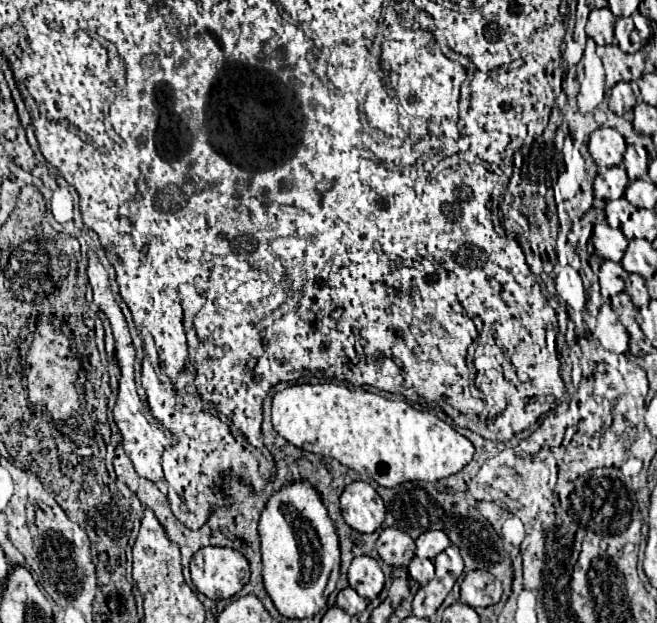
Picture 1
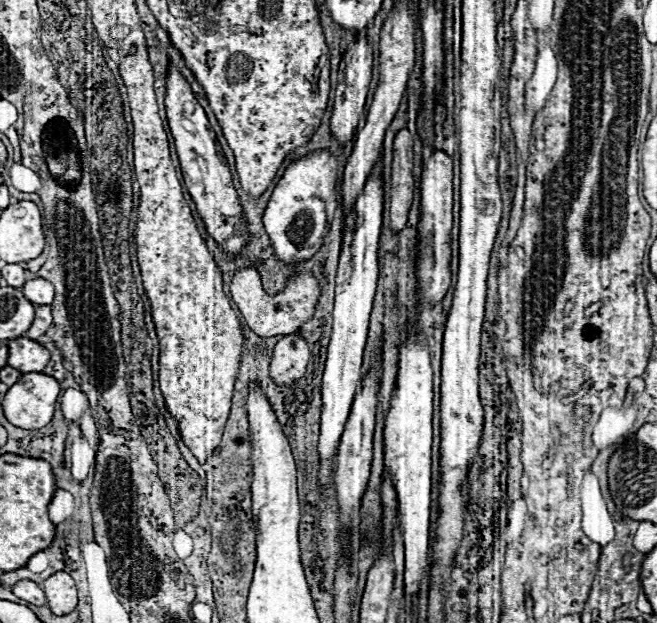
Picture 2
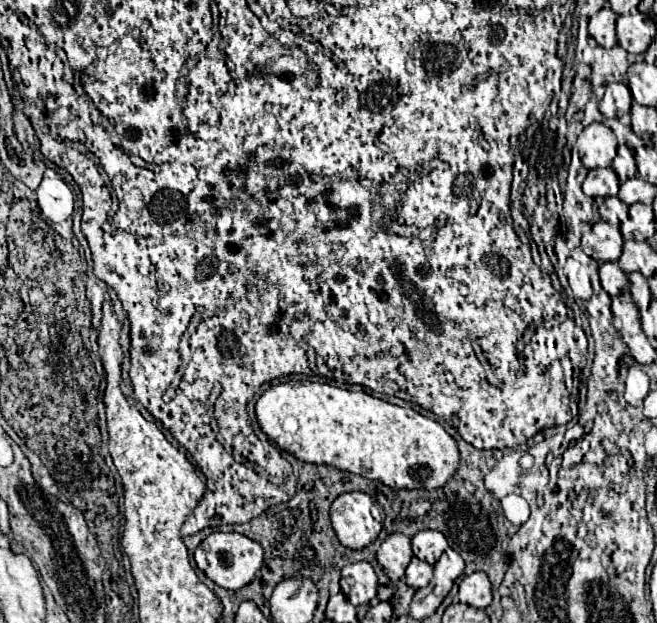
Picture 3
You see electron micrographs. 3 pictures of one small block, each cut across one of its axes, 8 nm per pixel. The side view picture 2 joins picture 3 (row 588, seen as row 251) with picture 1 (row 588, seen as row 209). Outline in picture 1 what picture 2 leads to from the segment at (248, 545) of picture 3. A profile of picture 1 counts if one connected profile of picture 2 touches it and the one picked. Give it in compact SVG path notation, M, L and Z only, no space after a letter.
M200 548L190 560L192 584L210 600L226 600L250 578L248 560L232 548Z

